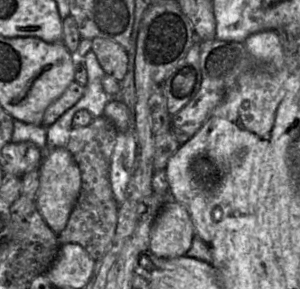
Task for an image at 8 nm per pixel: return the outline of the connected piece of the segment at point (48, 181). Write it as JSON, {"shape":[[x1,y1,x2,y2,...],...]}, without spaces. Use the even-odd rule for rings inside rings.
{"shape":[[65,147,44,153,39,168,40,181,36,205,48,226,58,235,65,229,77,202,81,190,81,172,72,154]]}

